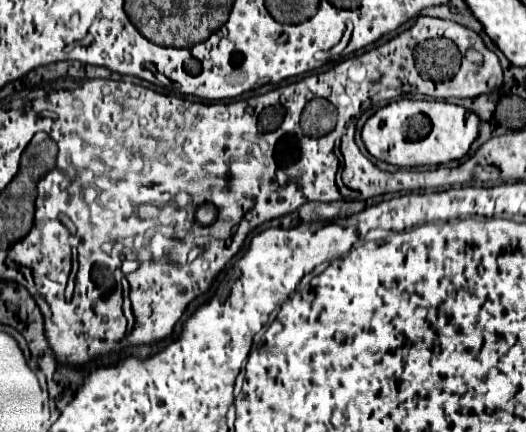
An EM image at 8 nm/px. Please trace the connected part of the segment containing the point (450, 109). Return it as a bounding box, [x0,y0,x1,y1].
[362,100,480,168]

